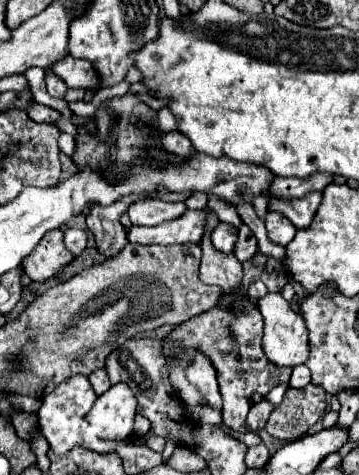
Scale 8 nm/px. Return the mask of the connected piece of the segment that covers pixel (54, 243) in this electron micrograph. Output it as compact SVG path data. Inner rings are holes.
M51 230L47 236L43 236L39 248L35 248L35 252L23 260L21 268L33 282L45 282L57 276L73 260L75 256L63 244L63 232Z

